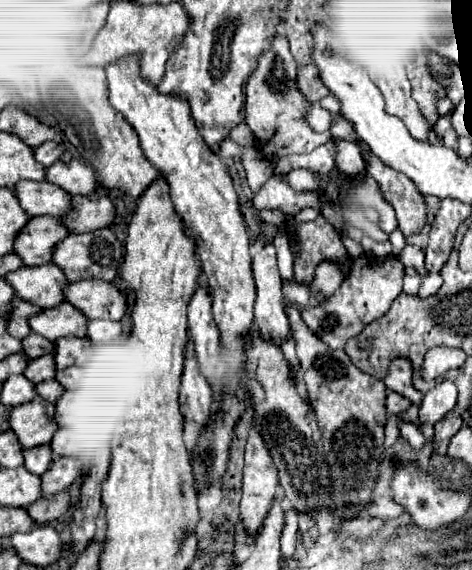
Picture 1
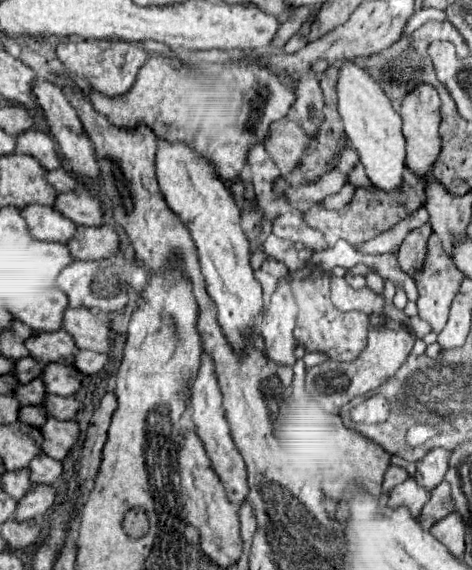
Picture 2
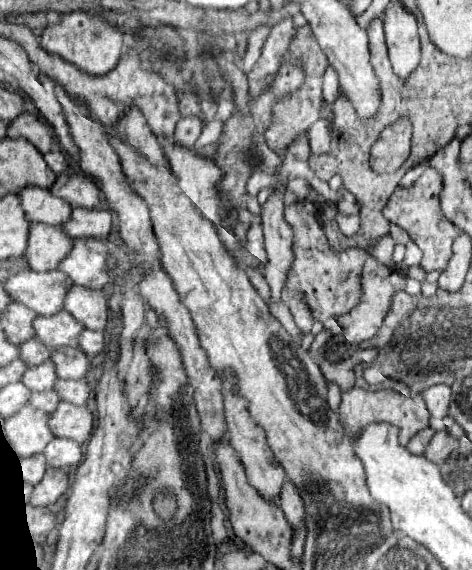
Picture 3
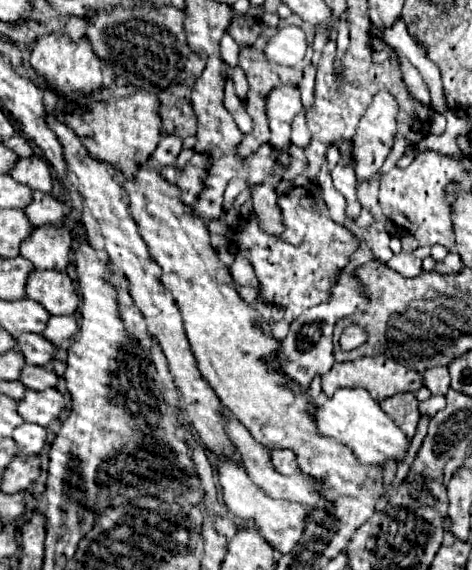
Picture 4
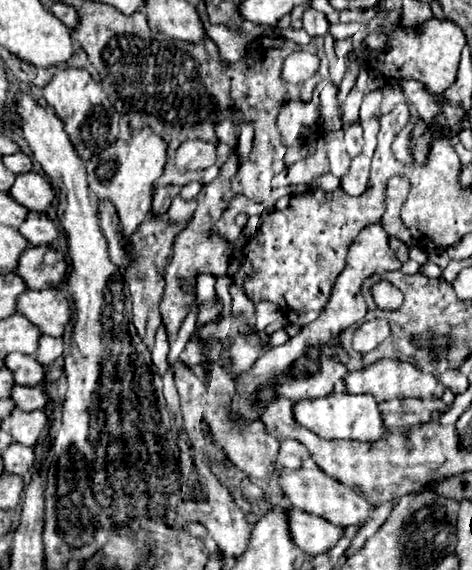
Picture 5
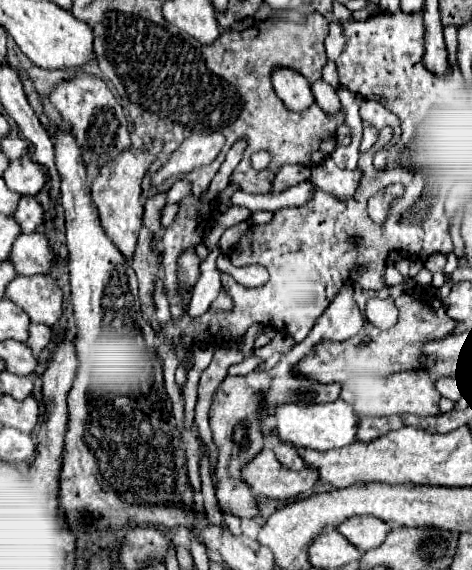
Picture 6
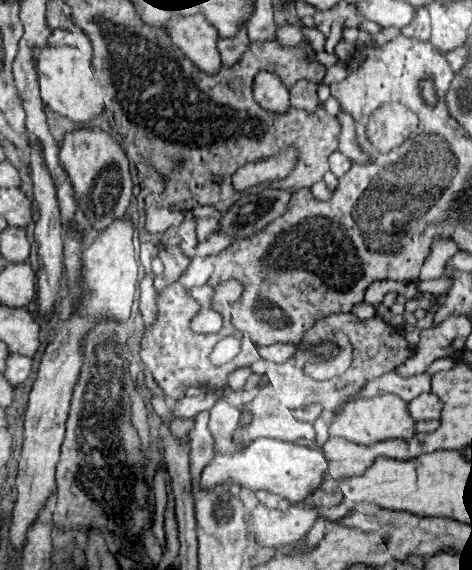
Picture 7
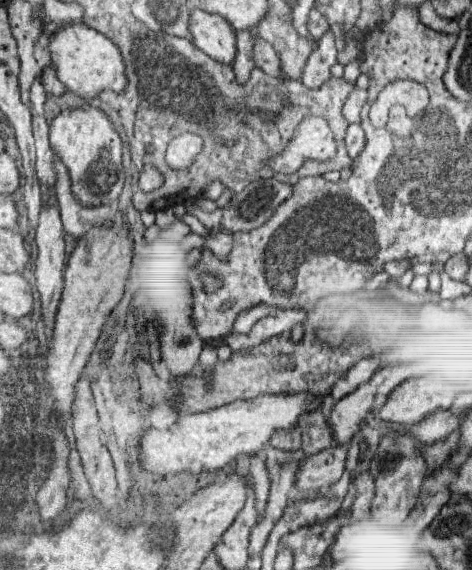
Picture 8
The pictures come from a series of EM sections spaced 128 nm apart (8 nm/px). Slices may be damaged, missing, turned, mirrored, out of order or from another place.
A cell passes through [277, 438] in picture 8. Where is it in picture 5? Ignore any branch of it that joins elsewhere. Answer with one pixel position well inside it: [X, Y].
[293, 455]

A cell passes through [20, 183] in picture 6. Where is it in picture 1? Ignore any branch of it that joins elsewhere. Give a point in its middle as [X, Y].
[74, 176]

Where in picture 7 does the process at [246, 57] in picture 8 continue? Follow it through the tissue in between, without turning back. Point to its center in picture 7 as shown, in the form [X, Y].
[231, 49]

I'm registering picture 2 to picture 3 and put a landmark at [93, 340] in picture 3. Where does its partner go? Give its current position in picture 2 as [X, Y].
[72, 358]

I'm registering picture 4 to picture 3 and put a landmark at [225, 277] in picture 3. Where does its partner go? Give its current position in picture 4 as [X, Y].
[201, 256]

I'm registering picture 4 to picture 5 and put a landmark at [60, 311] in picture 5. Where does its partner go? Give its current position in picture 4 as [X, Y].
[54, 291]

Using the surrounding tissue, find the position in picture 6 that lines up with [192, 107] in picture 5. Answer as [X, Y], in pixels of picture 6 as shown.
[198, 94]

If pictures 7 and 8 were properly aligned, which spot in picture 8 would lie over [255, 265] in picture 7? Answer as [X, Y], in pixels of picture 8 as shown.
[275, 246]

